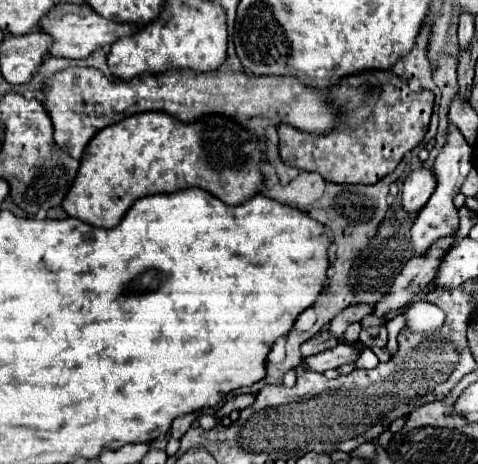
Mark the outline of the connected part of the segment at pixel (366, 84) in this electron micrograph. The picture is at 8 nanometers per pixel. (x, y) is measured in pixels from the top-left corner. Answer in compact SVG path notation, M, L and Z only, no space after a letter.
M362 71L340 81L338 87L328 89L328 97L340 109L340 125L328 135L308 135L290 125L280 125L280 159L302 171L316 171L330 183L376 183L396 169L402 157L418 147L428 131L434 93L432 91L410 91L408 83L402 77L396 77L392 71Z

